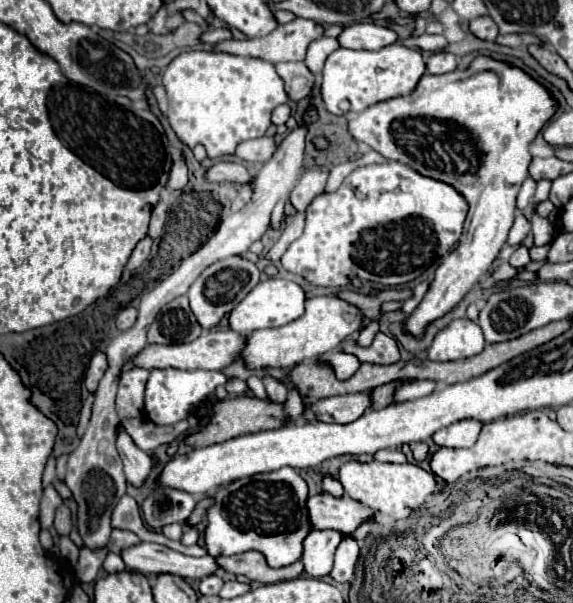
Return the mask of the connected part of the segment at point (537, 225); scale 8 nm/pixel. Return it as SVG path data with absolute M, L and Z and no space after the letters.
M532 214L532 234L534 234L534 246L546 246L556 236L556 228L550 224L550 220Z

